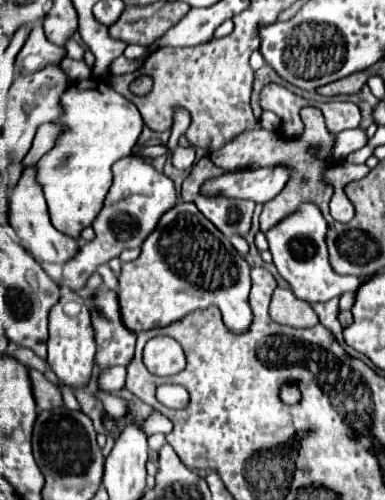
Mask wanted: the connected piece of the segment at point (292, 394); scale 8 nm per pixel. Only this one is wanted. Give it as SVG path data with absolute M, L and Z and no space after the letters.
M283 384L281 386L281 394L279 394L279 398L283 400L283 404L295 404L295 402L299 402L299 398L301 398L301 394L299 394L299 388L295 386L295 384Z

